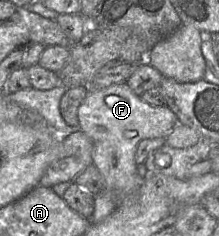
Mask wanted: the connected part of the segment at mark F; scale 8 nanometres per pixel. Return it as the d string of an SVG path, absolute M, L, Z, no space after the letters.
M126 83L88 90L78 108L78 129L92 140L93 164L104 178L104 189L117 198L117 205L142 183L135 162L138 144L145 139L167 138L178 124L176 114L168 106L147 104Z

